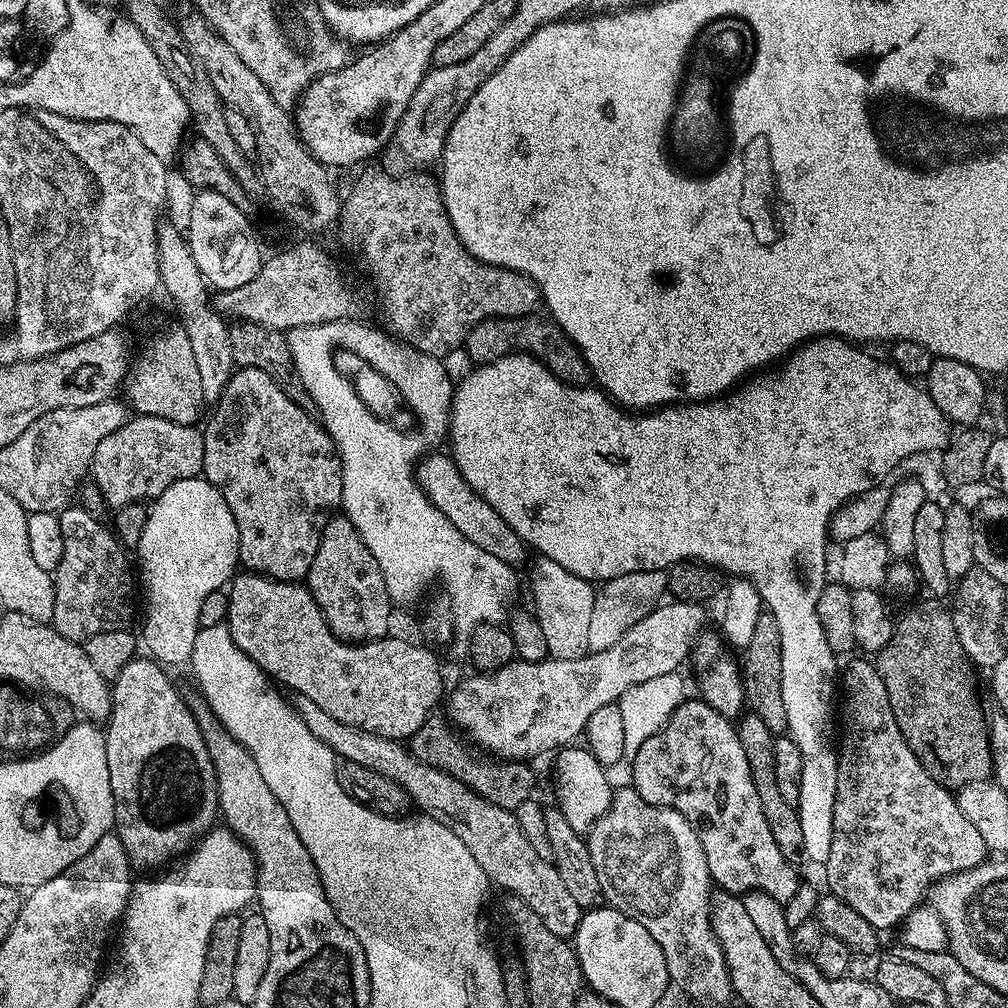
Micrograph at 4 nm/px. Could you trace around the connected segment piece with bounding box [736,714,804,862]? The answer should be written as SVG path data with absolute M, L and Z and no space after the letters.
M744 714L736 724L736 733L742 742L742 750L746 750L746 762L750 762L750 774L754 782L754 790L758 790L758 802L762 802L762 814L766 814L766 826L770 826L770 834L774 834L774 842L782 850L786 859L796 862L804 856L802 842L802 822L797 805L786 802L786 798L778 790L778 782L774 775L774 742L776 736L755 714Z

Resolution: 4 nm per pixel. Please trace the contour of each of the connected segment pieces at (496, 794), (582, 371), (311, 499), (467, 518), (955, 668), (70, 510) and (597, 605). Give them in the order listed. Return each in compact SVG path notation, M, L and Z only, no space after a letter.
M440 714L429 716L419 732L411 737L410 751L416 759L450 773L454 778L461 780L469 790L477 792L482 798L486 798L499 808L515 810L522 802L533 799L535 792L532 791L536 788L536 776L527 768L529 766L527 763L501 762L496 758L479 760L478 757L472 756L473 749L465 743L461 733L443 715L441 716Z
M544 314L497 316L494 320L478 322L478 326L470 330L462 348L463 351L468 351L469 358L473 360L471 363L476 366L489 364L491 360L497 360L498 357L513 352L526 352L542 361L565 384L584 386L592 380L592 371L588 369L588 363L580 353L580 347L556 325L555 320Z
M237 367L232 376L226 382L224 392L214 405L212 417L207 417L203 425L204 434L204 470L203 479L209 480L211 484L226 498L226 506L230 506L230 514L234 514L234 522L238 526L238 550L240 551L239 563L247 571L259 572L261 576L269 576L275 580L303 581L308 575L310 566L314 562L314 554L318 554L318 542L322 538L324 528L332 519L334 513L341 507L342 498L342 466L340 455L336 449L336 443L330 438L330 434L324 429L319 419L308 417L309 413L300 408L289 398L283 390L262 370L253 368Z
M425 455L415 465L416 481L420 483L420 489L428 495L430 502L434 502L434 506L438 506L438 510L442 510L442 514L446 514L446 518L450 518L450 522L454 522L454 526L460 531L462 538L474 542L474 546L478 546L478 550L486 550L486 554L494 554L494 558L498 558L502 562L520 566L524 560L524 552L526 553L524 539L518 534L514 534L514 530L510 530L510 526L506 526L502 514L498 514L498 510L494 510L494 506L490 506L490 502L486 502L472 491L466 478L462 478L451 455L436 455Z
M924 604L921 608L910 609L901 620L899 617L895 621L890 642L881 652L875 653L874 663L882 678L882 686L886 686L890 710L898 722L902 738L906 738L918 762L922 762L925 770L939 784L949 790L958 790L970 782L982 782L992 776L988 722L985 713L980 713L980 708L976 705L976 696L972 693L973 669L958 642L952 613L947 607Z
M69 506L59 513L62 526L62 562L58 562L52 585L54 586L54 614L50 624L62 638L83 642L94 634L106 634L106 630L131 629L132 615L137 615L138 604L132 601L132 568L128 565L129 553L116 538L116 533L99 519L97 513L83 506Z
M664 570L630 572L613 580L603 581L596 588L594 606L588 608L587 651L589 653L601 652L614 646L614 642L618 642L618 638L622 638L622 634L626 634L626 630L630 630L630 626L634 626L634 622L638 622L647 612L652 611L654 605L661 599L659 596L665 595L667 587L668 574Z

